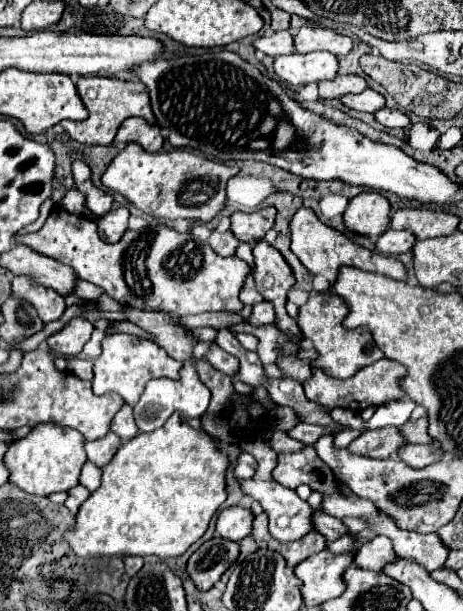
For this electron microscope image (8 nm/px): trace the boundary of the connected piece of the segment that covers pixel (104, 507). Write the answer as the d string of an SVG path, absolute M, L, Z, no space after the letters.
M172 414L168 422L154 432L138 434L124 442L112 462L102 468L102 484L80 506L76 530L66 534L68 544L80 558L92 556L148 556L160 558L182 556L208 528L214 512L226 500L226 470L230 462L216 446L214 438L204 430L190 428L180 414Z

